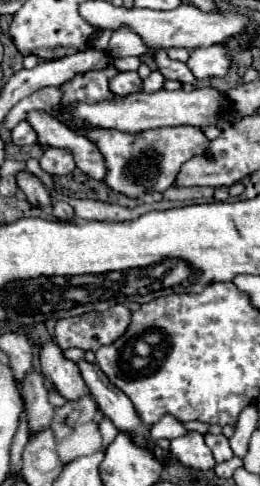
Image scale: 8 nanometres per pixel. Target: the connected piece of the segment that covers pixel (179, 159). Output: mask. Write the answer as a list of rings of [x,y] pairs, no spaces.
[[[177,126],[177,128],[153,128],[139,134],[125,134],[119,130],[105,130],[105,128],[91,128],[91,130],[75,130],[85,138],[93,140],[101,154],[105,156],[107,176],[105,184],[125,196],[137,198],[147,194],[149,190],[163,192],[173,186],[179,168],[197,154],[203,154],[209,146],[207,136],[201,128],[195,126]]]

